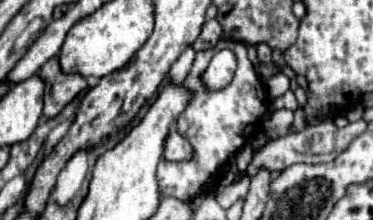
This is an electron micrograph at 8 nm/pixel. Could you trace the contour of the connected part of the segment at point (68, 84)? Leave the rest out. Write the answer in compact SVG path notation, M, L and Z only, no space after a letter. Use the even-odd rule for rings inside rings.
M57 57L47 61L41 67L39 77L45 81L45 107L43 117L53 119L61 109L71 103L83 89L87 89L87 81L81 75L65 75L59 67ZM55 93L55 97L53 97Z

